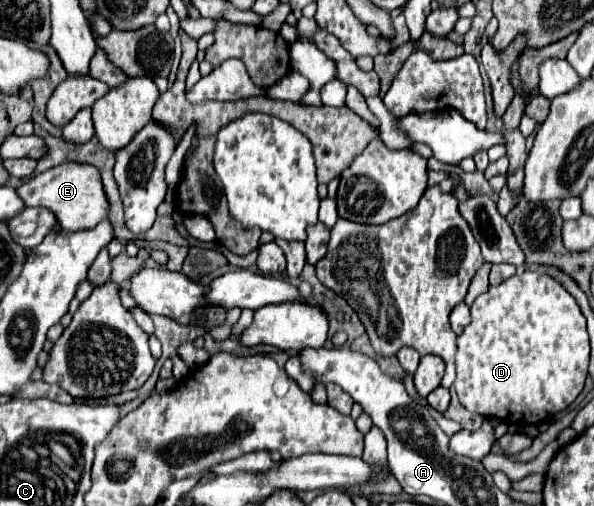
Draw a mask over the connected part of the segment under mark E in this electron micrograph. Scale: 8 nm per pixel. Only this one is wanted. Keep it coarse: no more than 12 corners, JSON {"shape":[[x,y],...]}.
{"shape":[[66,162],[16,192],[68,232],[108,216],[94,166]]}

